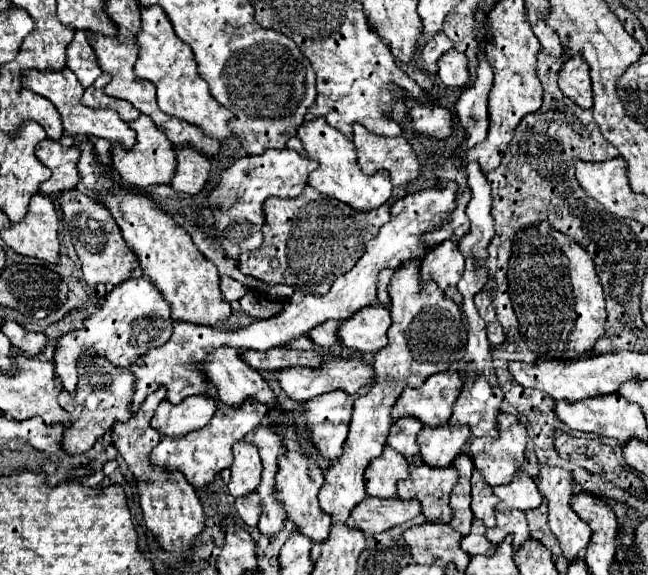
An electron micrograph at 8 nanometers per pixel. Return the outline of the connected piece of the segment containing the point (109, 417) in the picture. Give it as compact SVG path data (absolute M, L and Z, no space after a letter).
M84 357L84 361L80 361L76 391L76 397L70 397L70 393L64 391L58 395L62 409L70 413L70 423L62 437L62 449L70 455L86 453L98 437L112 429L114 423L130 419L128 401L132 397L132 373L128 369L116 369L114 365L108 365L108 361L92 361L92 357Z

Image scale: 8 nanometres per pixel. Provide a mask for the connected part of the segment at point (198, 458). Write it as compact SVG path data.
M246 401L240 409L232 409L228 405L220 405L214 413L212 421L204 429L196 429L196 433L188 433L188 437L164 437L160 439L158 447L152 451L150 459L154 467L160 469L174 469L180 471L188 483L196 489L206 489L214 477L232 465L232 445L240 439L244 439L246 433L250 433L260 421L268 415L268 409L256 401Z

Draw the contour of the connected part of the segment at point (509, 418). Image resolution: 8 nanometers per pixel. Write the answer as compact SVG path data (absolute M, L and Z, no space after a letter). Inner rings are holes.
M500 413L496 417L498 421L498 437L480 437L474 439L470 445L470 453L472 453L472 461L476 465L476 469L482 473L484 481L488 485L506 485L508 481L512 481L514 473L520 469L522 461L524 461L524 445L526 445L526 427L514 417L514 415L506 415Z

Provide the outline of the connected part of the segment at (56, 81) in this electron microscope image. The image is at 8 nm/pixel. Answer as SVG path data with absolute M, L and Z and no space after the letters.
M66 67L62 71L38 71L38 69L26 69L22 73L22 87L30 89L46 99L52 101L52 105L58 109L64 131L70 135L94 135L94 137L104 137L112 143L122 143L124 147L132 147L132 143L136 141L136 131L130 129L130 125L126 121L120 119L120 115L112 109L88 109L80 103L84 87L80 85L78 77Z

